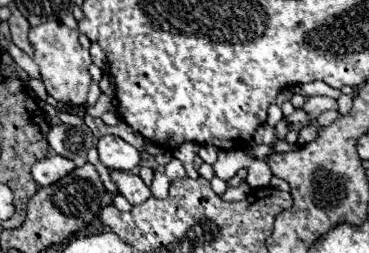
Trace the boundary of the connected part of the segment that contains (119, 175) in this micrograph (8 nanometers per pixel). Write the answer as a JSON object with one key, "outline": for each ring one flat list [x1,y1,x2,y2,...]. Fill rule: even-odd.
{"outline":[[112,171,112,179,118,185,120,193,132,203,144,203,148,197,152,197,150,187,140,179,140,175,136,173,126,173,126,171]]}

